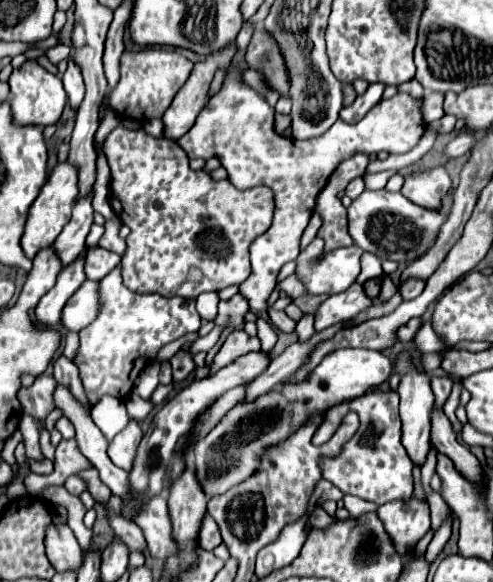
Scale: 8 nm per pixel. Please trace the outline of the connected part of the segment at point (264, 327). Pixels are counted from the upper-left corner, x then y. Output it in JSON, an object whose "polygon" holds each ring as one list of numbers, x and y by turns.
{"polygon":[[256,319,256,325,258,325,258,337,262,341,262,349,270,351,276,345,276,341,278,341,276,329,266,319]]}

